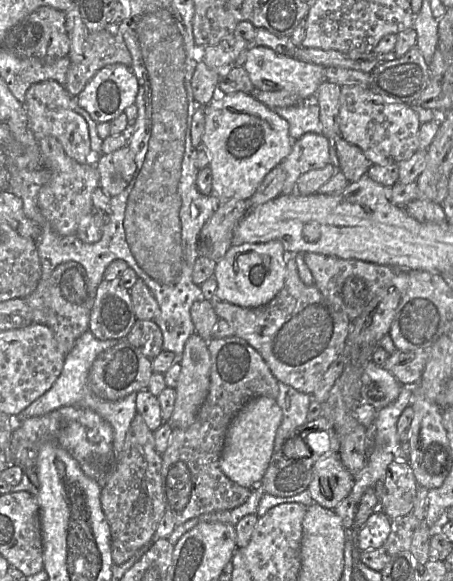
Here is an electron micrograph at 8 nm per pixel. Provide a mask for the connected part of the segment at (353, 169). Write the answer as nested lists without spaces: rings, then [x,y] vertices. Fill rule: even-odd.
[[[338,138],[332,143],[336,147],[339,170],[349,183],[355,182],[367,174],[371,163],[360,148],[348,143],[343,138]]]

